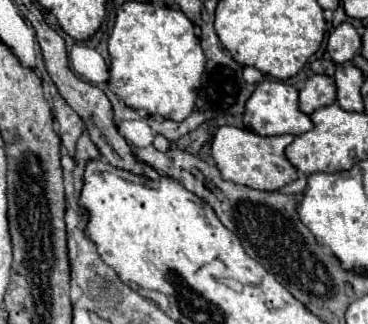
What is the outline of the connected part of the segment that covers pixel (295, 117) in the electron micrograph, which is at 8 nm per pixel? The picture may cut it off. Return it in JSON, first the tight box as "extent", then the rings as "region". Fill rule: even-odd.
{"extent":[244,81,314,137],"region":[[[262,81],[254,93],[250,95],[250,99],[246,101],[246,109],[244,109],[244,127],[264,135],[264,137],[272,137],[272,135],[302,135],[306,131],[310,131],[314,125],[310,121],[308,115],[304,115],[298,109],[298,91],[292,85],[286,85],[282,81]]]}

